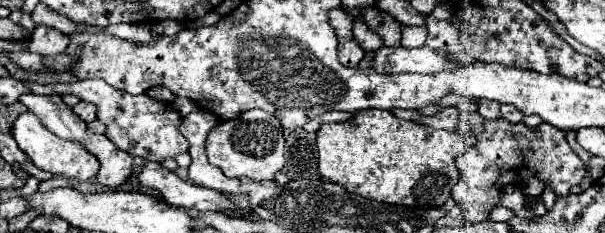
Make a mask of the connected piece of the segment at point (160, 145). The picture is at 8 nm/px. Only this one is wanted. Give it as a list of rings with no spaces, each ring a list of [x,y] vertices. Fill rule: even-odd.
[[[94,78],[94,80],[76,80],[72,84],[34,84],[34,82],[26,82],[26,86],[30,88],[32,94],[72,94],[78,96],[80,100],[92,102],[98,108],[98,118],[106,124],[106,136],[124,152],[132,154],[132,156],[140,156],[152,162],[162,162],[164,158],[174,158],[180,152],[188,150],[188,142],[186,138],[180,134],[178,126],[180,126],[180,114],[172,108],[172,104],[166,102],[156,102],[146,94],[140,96],[132,96],[124,90],[116,90],[114,86],[110,86],[108,82]]]

